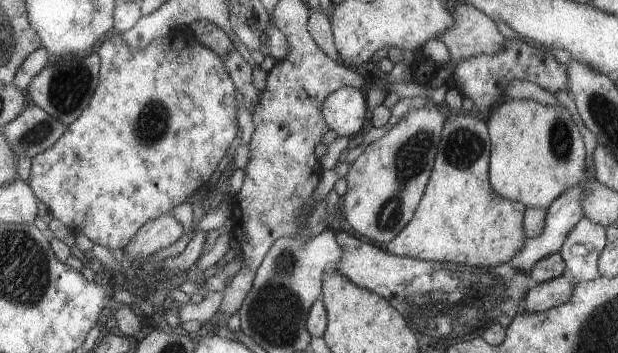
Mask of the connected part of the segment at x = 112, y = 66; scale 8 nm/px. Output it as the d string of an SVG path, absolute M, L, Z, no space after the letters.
M183 28L173 29L166 33L164 37L152 39L146 47L142 49L132 49L126 45L126 41L121 34L112 33L106 41L99 43L95 52L99 57L99 72L97 85L92 93L88 105L80 115L69 123L62 137L40 153L31 157L31 165L27 182L32 186L38 200L42 201L44 209L49 214L66 226L72 234L83 235L92 243L106 247L108 250L124 249L125 245L136 235L138 229L144 227L149 221L157 220L158 217L165 216L176 207L178 203L184 203L188 195L202 187L206 179L212 175L214 167L222 159L222 155L228 150L228 145L232 139L236 139L236 117L234 117L234 84L228 81L228 73L222 67L222 61L218 59L216 53L206 49L198 40Z

